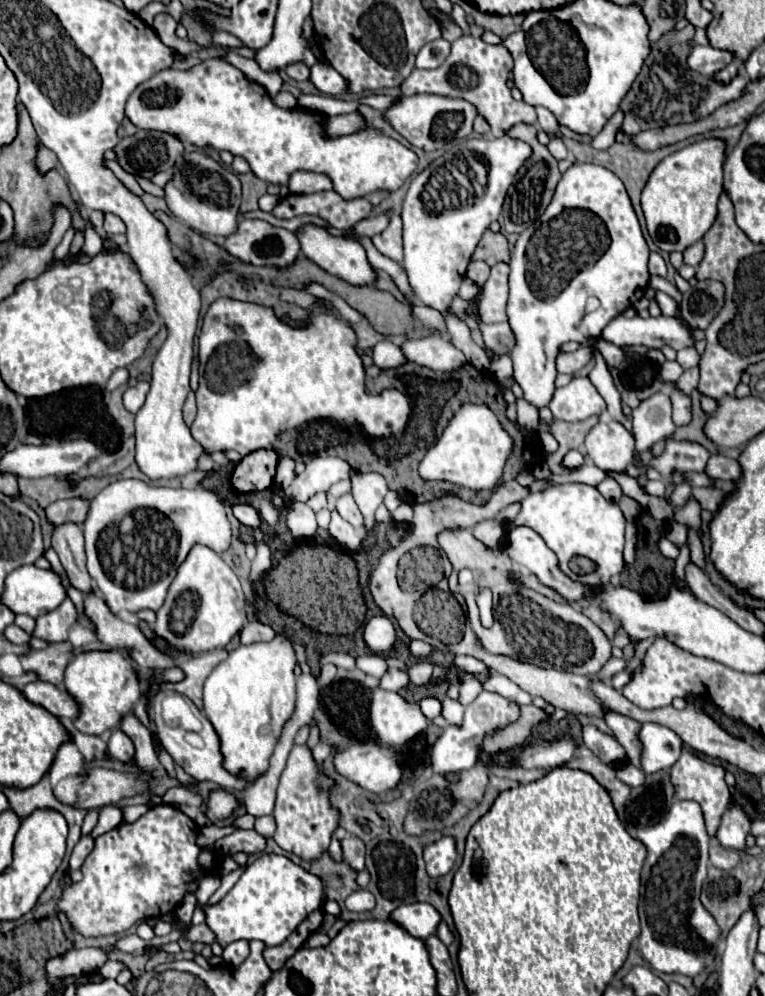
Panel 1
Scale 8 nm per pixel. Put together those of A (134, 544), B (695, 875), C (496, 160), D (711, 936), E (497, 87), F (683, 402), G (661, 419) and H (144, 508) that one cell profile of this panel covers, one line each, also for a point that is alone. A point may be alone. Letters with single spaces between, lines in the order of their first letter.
A H
B D
C
E
F
G

